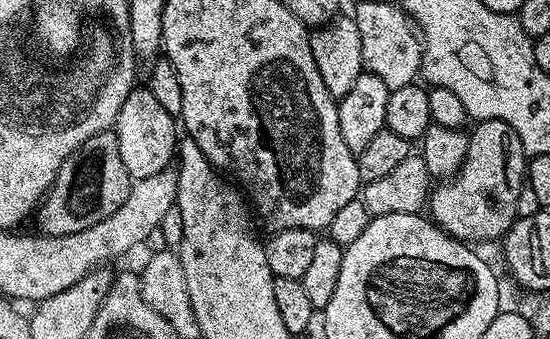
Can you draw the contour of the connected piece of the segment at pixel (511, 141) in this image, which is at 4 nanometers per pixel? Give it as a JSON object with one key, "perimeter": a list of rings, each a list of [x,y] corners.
{"perimeter":[[[482,119],[474,127],[477,128],[468,132],[469,144],[463,165],[453,178],[438,182],[432,188],[427,204],[428,214],[437,226],[453,238],[470,245],[485,243],[488,239],[500,240],[513,228],[513,223],[518,218],[516,205],[519,193],[527,185],[527,156],[523,141],[519,141],[519,133],[498,119]]]}

